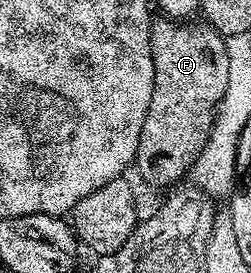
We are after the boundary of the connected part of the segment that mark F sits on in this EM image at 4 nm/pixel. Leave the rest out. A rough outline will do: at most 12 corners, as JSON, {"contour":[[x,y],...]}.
{"contour":[[154,20],[135,170],[173,187],[227,91],[225,38]]}

